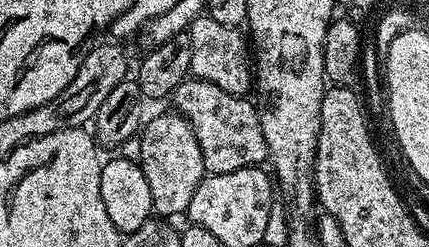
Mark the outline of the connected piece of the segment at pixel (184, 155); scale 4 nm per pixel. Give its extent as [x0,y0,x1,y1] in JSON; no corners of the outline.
[136,110,207,218]

